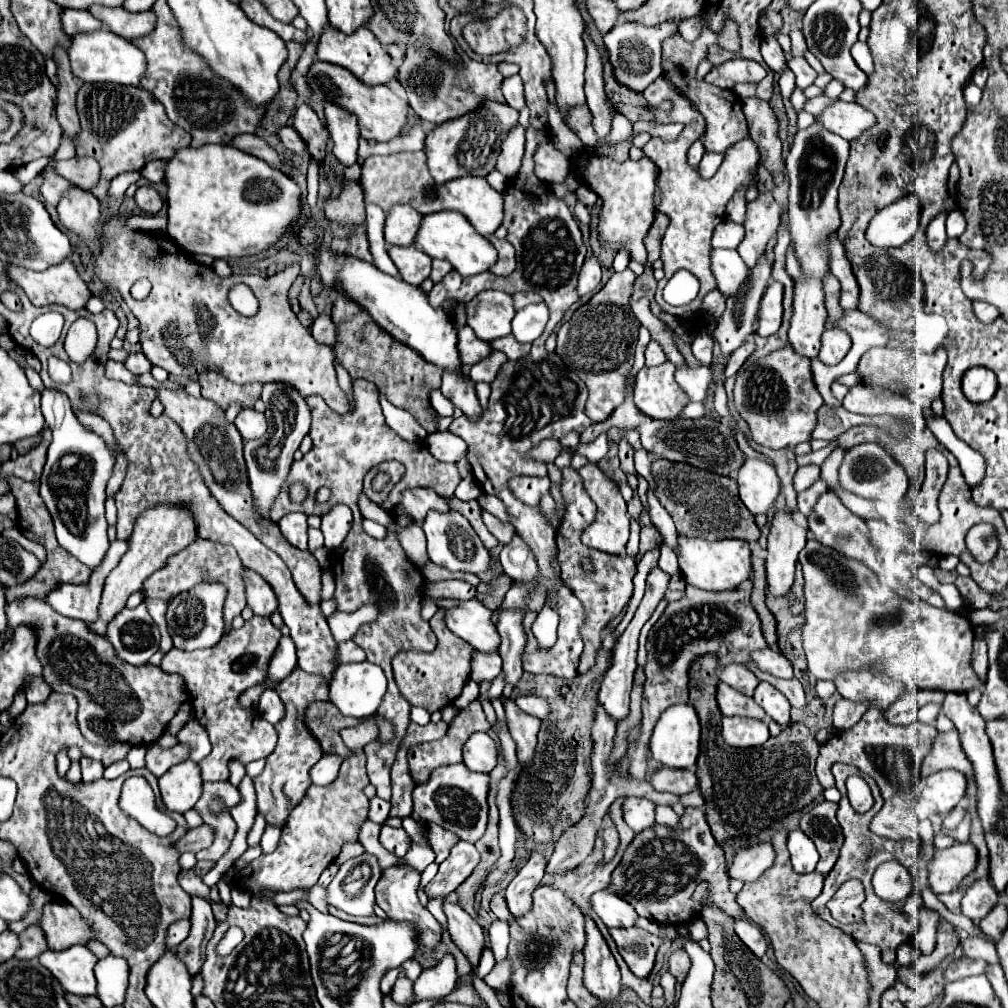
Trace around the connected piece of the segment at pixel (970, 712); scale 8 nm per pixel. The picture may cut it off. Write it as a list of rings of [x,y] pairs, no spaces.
[[[963,692],[947,694],[945,702],[943,702],[943,712],[955,722],[959,736],[961,736],[961,746],[963,746],[967,758],[971,760],[971,764],[975,768],[977,786],[979,786],[979,818],[987,830],[993,824],[999,824],[999,820],[1001,820],[999,812],[1003,808],[1003,798],[1001,798],[1001,786],[999,786],[997,768],[995,768],[995,760],[993,760],[993,748],[991,748],[989,736],[985,732],[985,720],[979,716],[979,712],[975,712],[975,706],[971,706],[967,702],[967,696]]]

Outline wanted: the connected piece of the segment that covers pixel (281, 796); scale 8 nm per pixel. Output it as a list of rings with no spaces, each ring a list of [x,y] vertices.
[[[295,668],[287,676],[287,680],[283,680],[277,686],[277,694],[285,702],[285,718],[279,724],[275,724],[279,742],[277,742],[277,748],[273,750],[273,754],[267,756],[267,764],[265,764],[263,772],[257,778],[253,778],[253,786],[255,786],[255,794],[257,794],[257,812],[261,812],[265,816],[267,824],[281,828],[287,822],[291,808],[295,804],[299,804],[299,800],[303,800],[307,788],[311,786],[309,770],[323,756],[319,742],[315,740],[315,736],[311,736],[311,732],[307,732],[305,710],[313,702],[319,702],[319,700],[327,702],[329,696],[327,696],[327,684],[321,676],[307,674],[299,668]]]

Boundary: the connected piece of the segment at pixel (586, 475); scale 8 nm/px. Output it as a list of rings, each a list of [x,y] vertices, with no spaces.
[[[587,464],[579,470],[585,490],[591,496],[591,500],[597,504],[597,516],[595,522],[583,532],[581,540],[585,546],[607,552],[607,554],[615,554],[615,556],[623,556],[625,554],[625,544],[629,540],[629,518],[627,518],[627,504],[619,492],[619,486],[597,466],[597,464]]]

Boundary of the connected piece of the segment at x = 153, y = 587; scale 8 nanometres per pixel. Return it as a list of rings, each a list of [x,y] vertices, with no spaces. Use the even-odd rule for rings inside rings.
[[[195,540],[185,550],[181,550],[175,556],[171,556],[167,560],[165,568],[161,568],[159,572],[151,574],[147,578],[143,590],[151,598],[163,598],[163,600],[169,602],[175,594],[179,594],[183,590],[189,590],[189,588],[193,588],[199,582],[221,582],[229,590],[227,600],[225,600],[225,622],[231,622],[245,608],[243,570],[245,568],[243,568],[243,564],[241,564],[235,548],[231,548],[229,544],[219,544],[219,542],[213,542],[213,540]]]

